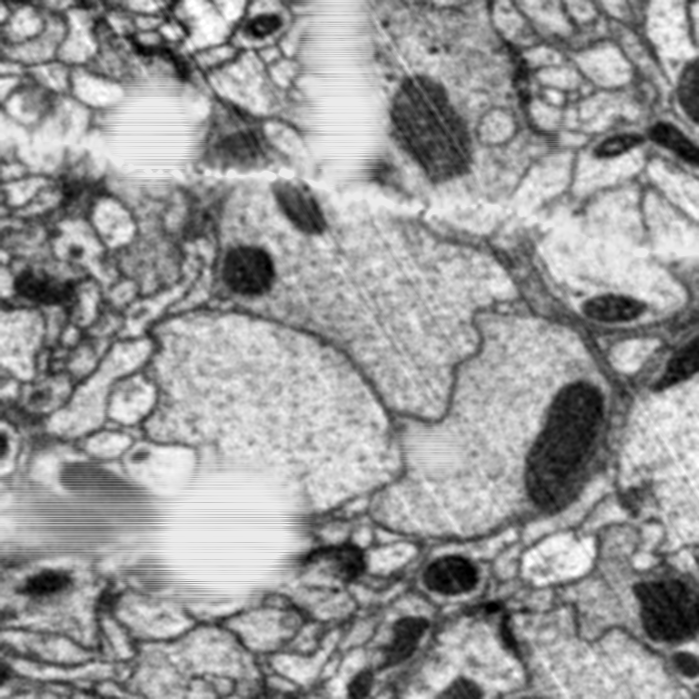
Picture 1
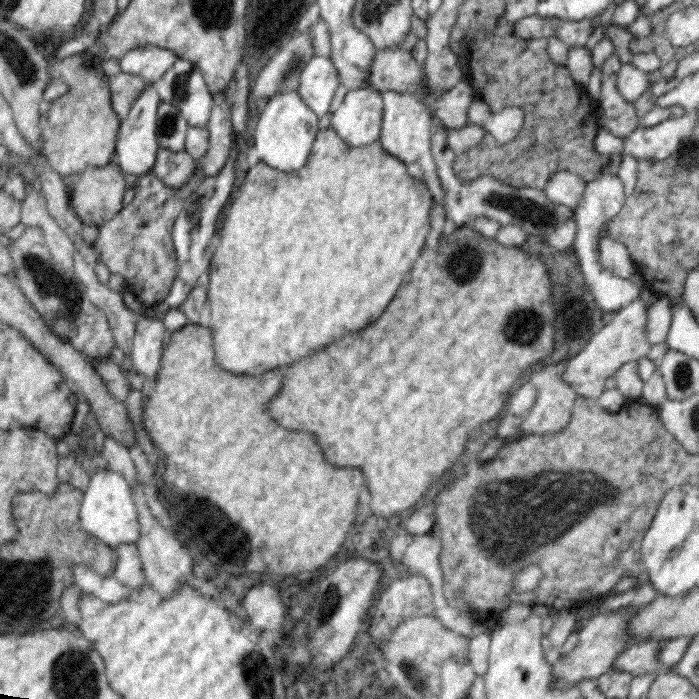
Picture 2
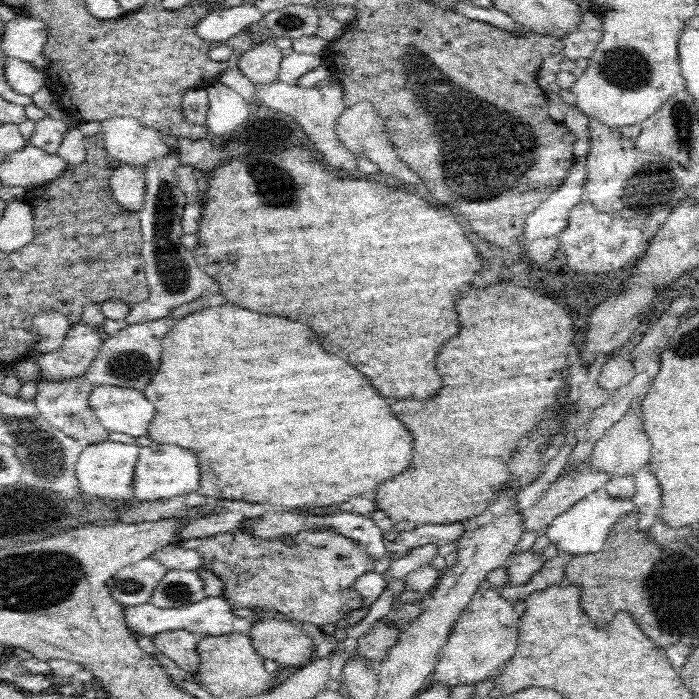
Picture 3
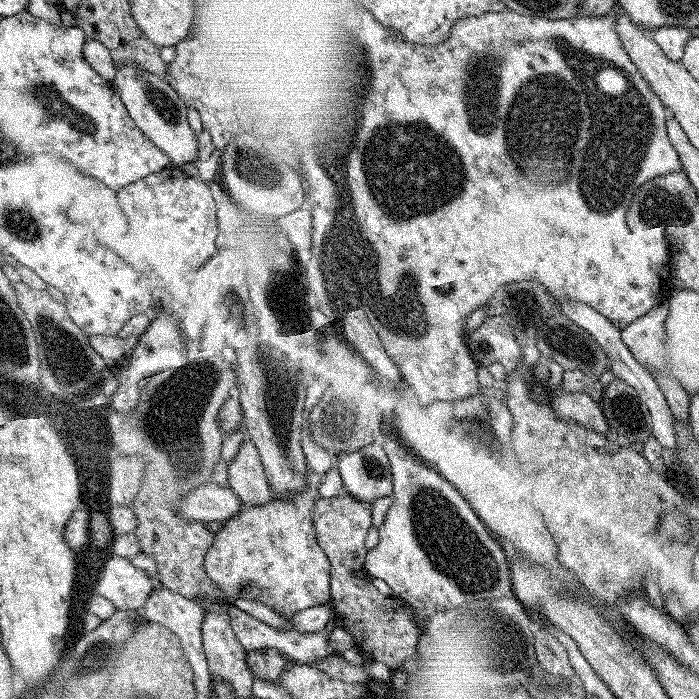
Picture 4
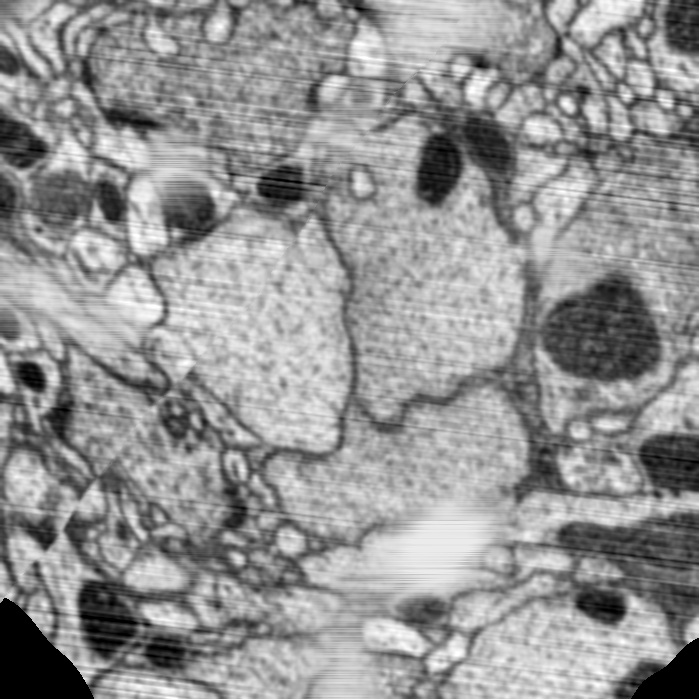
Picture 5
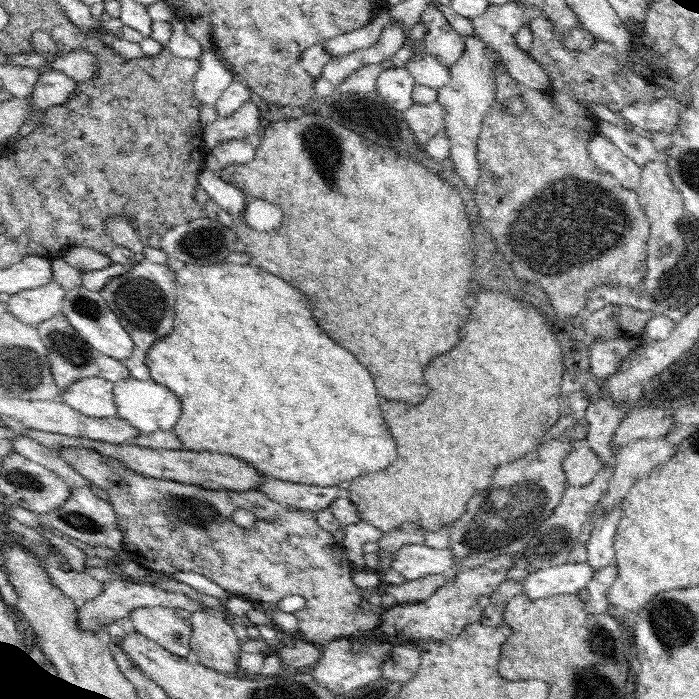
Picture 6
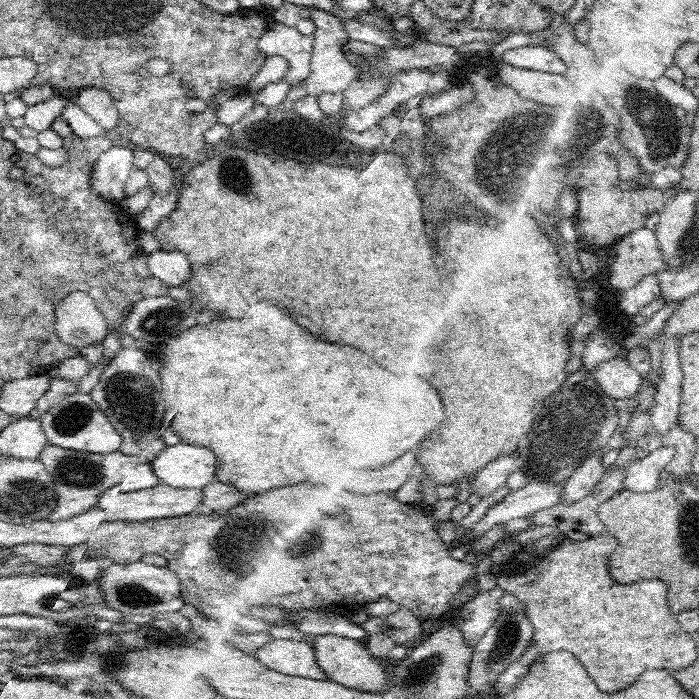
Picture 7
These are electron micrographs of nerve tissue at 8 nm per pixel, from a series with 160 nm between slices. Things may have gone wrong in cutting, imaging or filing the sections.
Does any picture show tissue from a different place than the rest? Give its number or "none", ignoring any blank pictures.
4

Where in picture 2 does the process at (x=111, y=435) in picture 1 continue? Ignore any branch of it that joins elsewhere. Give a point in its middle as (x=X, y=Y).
(x=318, y=82)

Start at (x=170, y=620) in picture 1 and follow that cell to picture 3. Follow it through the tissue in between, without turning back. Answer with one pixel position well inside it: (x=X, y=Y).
(x=182, y=646)

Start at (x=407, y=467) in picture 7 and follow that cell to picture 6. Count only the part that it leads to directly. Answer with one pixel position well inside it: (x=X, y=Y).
(x=313, y=498)

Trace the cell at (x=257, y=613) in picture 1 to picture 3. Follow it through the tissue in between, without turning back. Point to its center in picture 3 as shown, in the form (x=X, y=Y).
(x=282, y=641)

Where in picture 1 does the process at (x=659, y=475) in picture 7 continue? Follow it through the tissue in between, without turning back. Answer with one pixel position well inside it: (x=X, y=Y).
(x=566, y=556)

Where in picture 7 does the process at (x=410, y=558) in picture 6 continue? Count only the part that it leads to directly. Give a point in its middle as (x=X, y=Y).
(x=533, y=497)

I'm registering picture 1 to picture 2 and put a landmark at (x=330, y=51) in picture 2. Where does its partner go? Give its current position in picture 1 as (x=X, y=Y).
(x=75, y=452)

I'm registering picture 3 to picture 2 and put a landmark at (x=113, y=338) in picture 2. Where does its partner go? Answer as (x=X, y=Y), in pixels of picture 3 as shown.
(x=403, y=580)

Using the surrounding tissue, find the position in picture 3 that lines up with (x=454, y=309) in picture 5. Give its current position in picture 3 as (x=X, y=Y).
(x=387, y=257)

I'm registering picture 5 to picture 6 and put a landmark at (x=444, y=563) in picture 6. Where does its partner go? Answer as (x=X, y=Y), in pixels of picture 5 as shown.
(x=326, y=569)

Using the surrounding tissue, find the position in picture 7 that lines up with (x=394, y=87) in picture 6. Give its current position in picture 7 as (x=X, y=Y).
(x=294, y=105)

